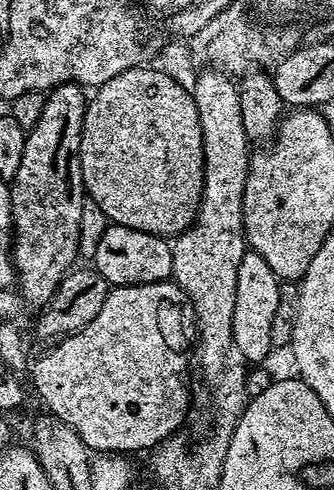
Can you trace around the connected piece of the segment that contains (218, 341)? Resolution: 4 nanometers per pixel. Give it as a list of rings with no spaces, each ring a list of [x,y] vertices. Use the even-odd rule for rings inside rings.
[[[202,69],[191,85],[191,93],[203,132],[205,179],[196,220],[172,239],[171,278],[193,305],[199,350],[201,346],[201,366],[211,376],[217,376],[230,361],[229,350],[231,354],[234,349],[235,284],[239,280],[239,260],[243,260],[247,249],[243,194],[249,175],[251,141],[243,128],[238,83],[224,70]]]

